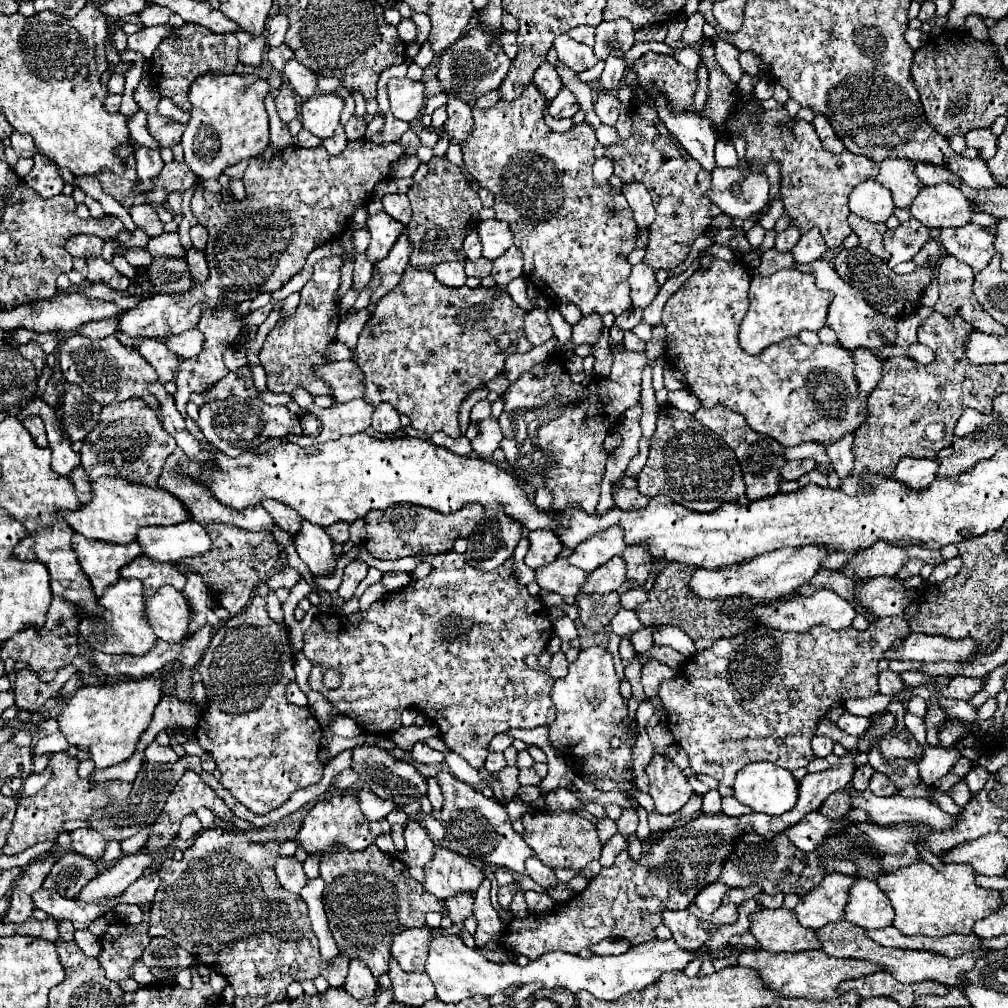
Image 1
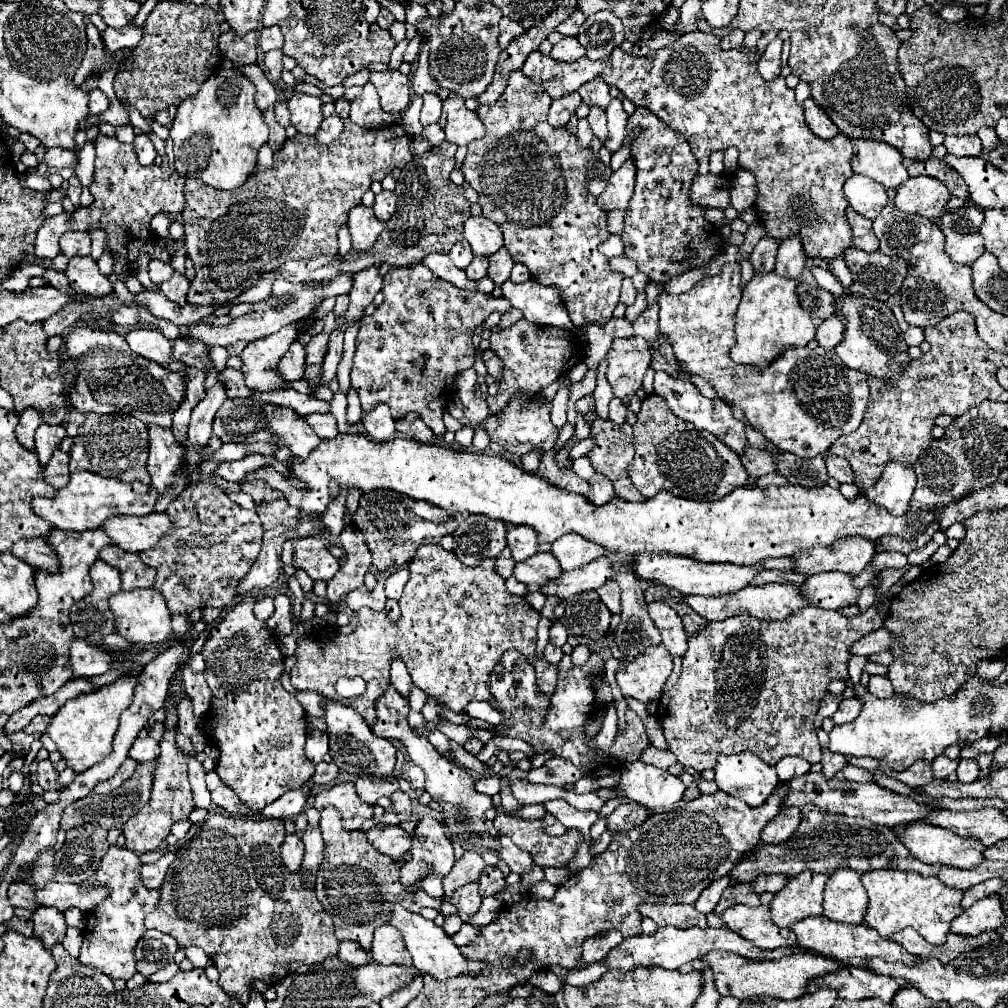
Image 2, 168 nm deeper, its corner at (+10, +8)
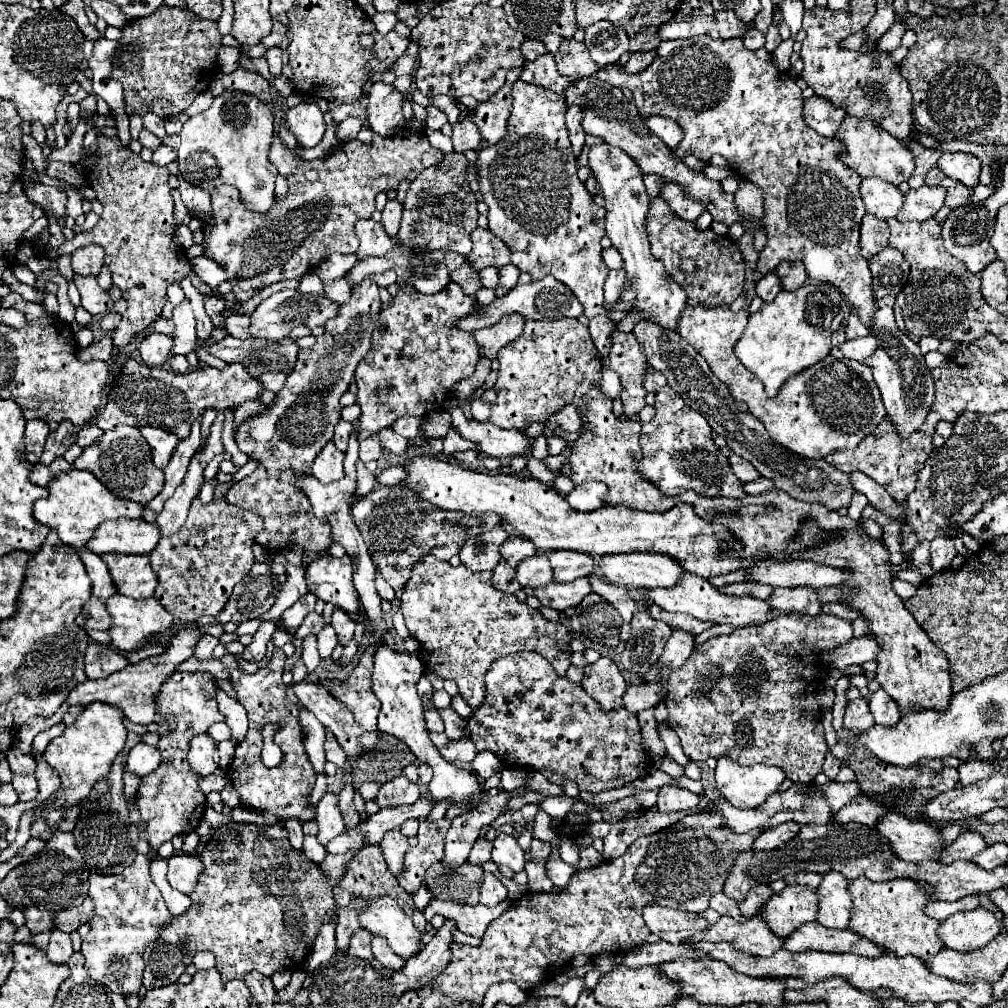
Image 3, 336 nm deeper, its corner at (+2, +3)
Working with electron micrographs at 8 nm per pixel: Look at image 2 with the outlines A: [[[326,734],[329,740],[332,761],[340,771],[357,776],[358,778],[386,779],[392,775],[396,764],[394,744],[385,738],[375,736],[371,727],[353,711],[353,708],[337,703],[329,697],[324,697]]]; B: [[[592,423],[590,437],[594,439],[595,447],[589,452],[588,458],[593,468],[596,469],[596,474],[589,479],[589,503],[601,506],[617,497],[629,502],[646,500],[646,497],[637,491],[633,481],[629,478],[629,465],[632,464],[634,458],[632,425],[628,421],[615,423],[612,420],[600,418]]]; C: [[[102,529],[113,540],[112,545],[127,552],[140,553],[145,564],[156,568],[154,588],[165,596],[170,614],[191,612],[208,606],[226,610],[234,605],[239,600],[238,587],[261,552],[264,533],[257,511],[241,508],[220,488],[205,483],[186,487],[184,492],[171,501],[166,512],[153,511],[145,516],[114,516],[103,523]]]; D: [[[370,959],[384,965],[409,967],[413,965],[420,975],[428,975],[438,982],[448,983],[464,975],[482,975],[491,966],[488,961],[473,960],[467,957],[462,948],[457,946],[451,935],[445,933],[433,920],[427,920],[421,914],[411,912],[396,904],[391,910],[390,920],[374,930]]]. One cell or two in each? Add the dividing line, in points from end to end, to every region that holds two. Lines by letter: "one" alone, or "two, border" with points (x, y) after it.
A: one
B: two, border (596, 473), (603, 474), (610, 481), (618, 496)
C: two, border (167, 511), (172, 522), (171, 529), (153, 547), (145, 549), (140, 553)
D: two, border (387, 923), (391, 923), (399, 930), (412, 964)

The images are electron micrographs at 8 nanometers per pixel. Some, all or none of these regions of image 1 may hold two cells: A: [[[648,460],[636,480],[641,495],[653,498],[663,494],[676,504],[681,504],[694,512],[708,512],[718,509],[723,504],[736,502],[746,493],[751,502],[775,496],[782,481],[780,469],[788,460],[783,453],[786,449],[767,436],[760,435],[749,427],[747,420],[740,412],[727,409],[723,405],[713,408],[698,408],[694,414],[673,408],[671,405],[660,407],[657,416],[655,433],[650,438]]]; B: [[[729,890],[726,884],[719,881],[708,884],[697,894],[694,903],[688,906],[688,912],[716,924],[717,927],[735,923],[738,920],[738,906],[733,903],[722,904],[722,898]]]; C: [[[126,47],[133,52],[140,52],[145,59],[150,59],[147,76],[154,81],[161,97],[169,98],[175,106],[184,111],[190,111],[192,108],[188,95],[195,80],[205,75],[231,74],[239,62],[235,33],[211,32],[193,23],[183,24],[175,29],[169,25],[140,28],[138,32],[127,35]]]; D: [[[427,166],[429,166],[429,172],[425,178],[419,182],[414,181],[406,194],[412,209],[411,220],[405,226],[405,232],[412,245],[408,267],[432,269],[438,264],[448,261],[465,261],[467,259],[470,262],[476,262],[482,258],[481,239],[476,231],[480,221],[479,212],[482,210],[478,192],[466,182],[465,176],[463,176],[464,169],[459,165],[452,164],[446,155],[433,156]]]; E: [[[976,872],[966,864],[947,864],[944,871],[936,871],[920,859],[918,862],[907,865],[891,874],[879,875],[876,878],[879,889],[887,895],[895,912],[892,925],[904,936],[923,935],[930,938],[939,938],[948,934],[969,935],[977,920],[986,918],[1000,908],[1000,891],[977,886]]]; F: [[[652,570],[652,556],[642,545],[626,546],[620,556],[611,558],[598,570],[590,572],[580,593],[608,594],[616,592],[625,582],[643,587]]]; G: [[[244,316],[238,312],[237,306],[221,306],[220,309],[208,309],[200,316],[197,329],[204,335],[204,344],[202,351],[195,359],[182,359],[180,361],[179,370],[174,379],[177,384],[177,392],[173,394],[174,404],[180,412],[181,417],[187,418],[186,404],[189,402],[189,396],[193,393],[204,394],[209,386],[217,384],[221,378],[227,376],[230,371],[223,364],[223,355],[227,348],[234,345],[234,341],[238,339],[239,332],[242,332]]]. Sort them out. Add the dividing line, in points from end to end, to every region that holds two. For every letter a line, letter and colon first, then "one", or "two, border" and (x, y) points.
A: two, border (692, 415), (697, 422), (714, 431), (734, 452), (742, 473), (745, 492)
B: two, border (694, 902), (705, 913), (712, 913), (722, 905)
C: two, border (174, 30), (156, 46), (150, 59)
D: two, border (475, 231), (471, 231), (462, 242), (462, 250), (466, 258)
E: one
F: two, border (620, 555), (625, 565), (626, 581)
G: one

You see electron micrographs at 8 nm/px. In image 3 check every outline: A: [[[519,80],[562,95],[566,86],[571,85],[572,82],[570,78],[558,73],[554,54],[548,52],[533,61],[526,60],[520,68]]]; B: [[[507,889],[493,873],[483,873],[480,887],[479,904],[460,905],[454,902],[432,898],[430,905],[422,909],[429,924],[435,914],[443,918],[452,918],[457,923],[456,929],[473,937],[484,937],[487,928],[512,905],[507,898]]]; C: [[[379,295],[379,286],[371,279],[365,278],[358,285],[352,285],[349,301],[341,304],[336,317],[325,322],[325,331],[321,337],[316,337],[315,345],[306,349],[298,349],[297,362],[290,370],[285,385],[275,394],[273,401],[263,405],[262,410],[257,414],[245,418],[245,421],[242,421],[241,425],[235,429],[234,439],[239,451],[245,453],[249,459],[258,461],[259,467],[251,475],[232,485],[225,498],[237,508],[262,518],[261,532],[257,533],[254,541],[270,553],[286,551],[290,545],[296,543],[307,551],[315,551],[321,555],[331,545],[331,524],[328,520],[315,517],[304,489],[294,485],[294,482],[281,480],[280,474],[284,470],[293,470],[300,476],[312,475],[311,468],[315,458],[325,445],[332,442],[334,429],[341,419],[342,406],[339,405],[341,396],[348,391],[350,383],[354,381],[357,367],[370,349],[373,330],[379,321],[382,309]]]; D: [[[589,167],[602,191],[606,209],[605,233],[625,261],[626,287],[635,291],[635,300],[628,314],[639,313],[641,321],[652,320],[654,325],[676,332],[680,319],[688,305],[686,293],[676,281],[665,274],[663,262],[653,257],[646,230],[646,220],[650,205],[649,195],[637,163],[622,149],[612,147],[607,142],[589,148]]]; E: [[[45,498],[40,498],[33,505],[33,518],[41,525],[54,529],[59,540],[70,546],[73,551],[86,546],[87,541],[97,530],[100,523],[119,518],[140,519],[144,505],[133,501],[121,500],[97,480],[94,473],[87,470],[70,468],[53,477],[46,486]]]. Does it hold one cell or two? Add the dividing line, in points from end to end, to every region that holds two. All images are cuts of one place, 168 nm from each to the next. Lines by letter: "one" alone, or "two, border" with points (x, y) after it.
A: one
B: two, border (507, 898), (493, 906), (479, 904)
C: one
D: one
E: one

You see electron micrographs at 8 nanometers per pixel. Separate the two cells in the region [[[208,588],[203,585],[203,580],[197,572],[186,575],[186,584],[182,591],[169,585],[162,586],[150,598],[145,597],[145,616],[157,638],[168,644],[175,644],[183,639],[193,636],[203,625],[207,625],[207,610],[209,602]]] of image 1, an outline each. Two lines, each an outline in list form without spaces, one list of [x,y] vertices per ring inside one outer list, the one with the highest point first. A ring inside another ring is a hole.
[[[189,572],[186,575],[186,584],[182,588],[183,596],[188,601],[191,609],[190,624],[186,630],[184,639],[193,636],[203,625],[207,625],[207,610],[209,602],[208,588],[203,585],[203,580],[197,572]]]
[[[162,586],[150,598],[145,597],[145,616],[157,638],[168,644],[183,641],[190,624],[191,609],[182,591]]]

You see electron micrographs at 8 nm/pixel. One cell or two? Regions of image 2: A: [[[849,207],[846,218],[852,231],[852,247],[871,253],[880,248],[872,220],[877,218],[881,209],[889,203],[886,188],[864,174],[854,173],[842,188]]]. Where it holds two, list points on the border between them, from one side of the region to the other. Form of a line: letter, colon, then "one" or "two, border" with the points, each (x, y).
A: two, border (849, 207), (852, 207), (871, 221)

